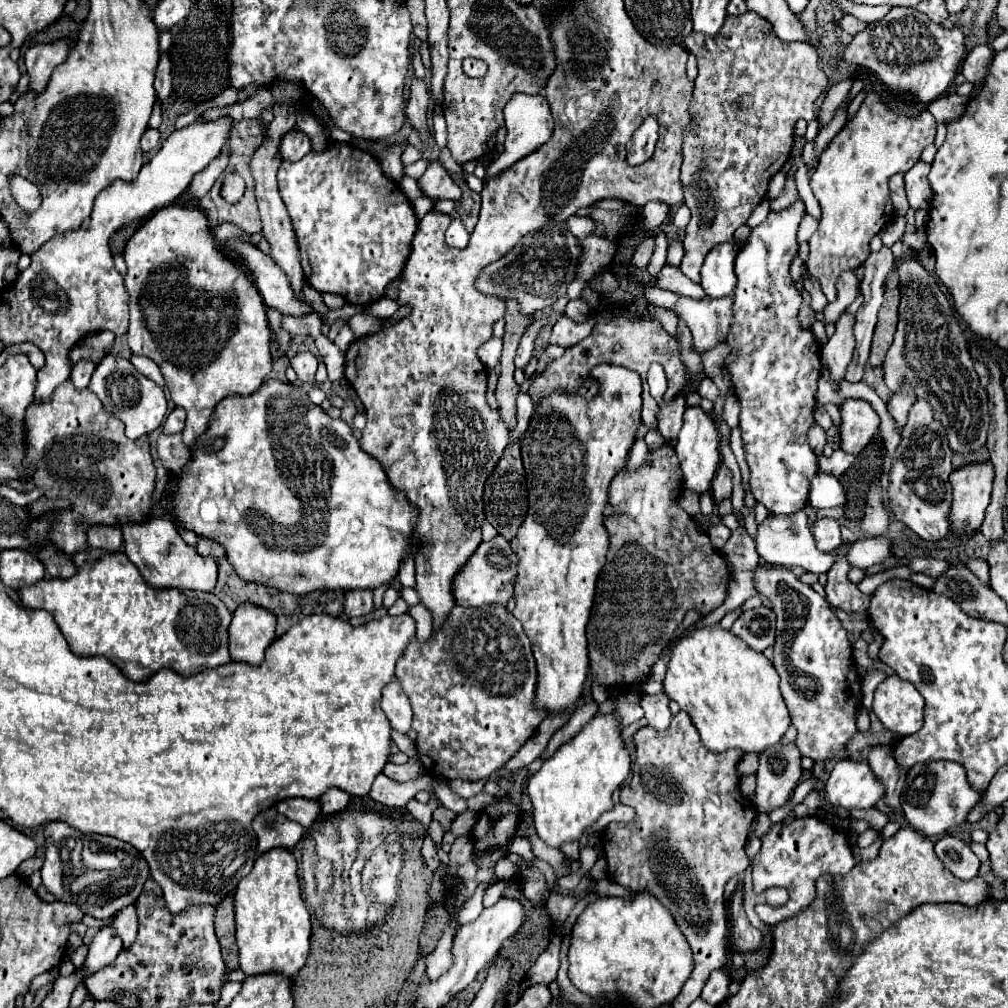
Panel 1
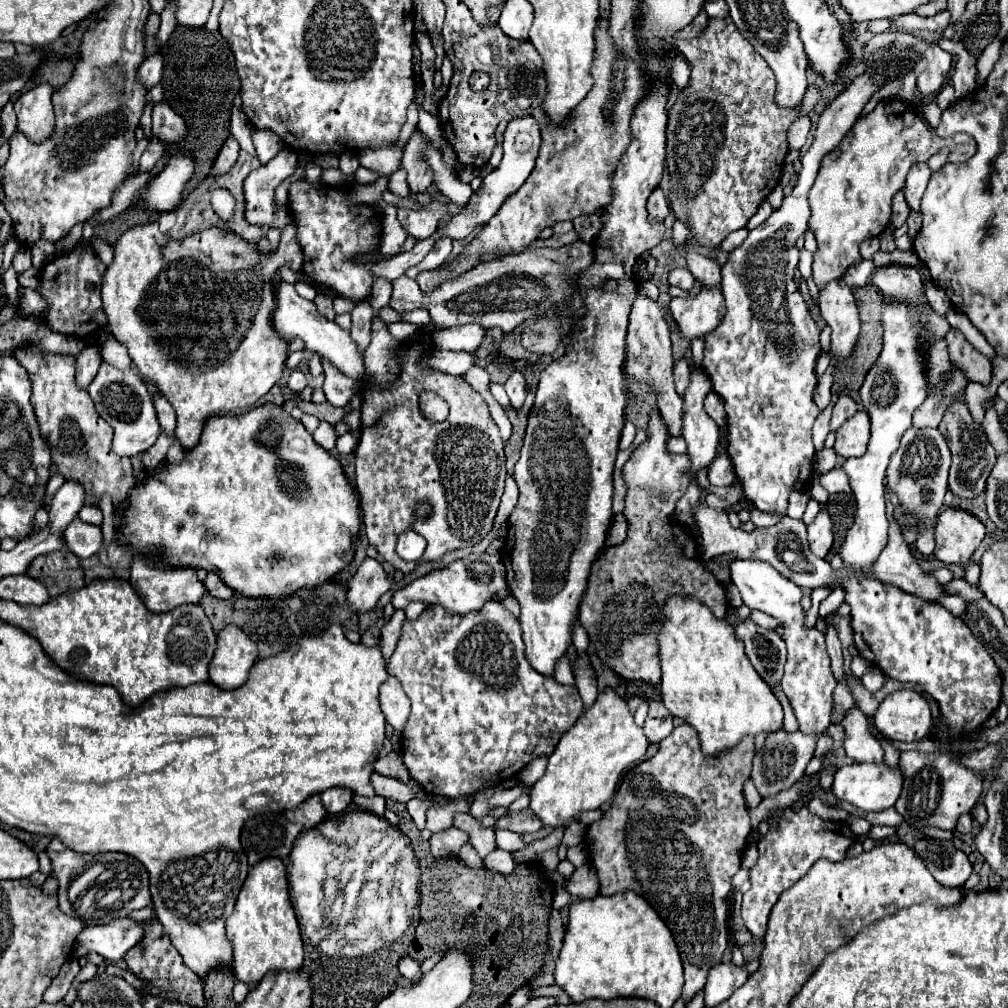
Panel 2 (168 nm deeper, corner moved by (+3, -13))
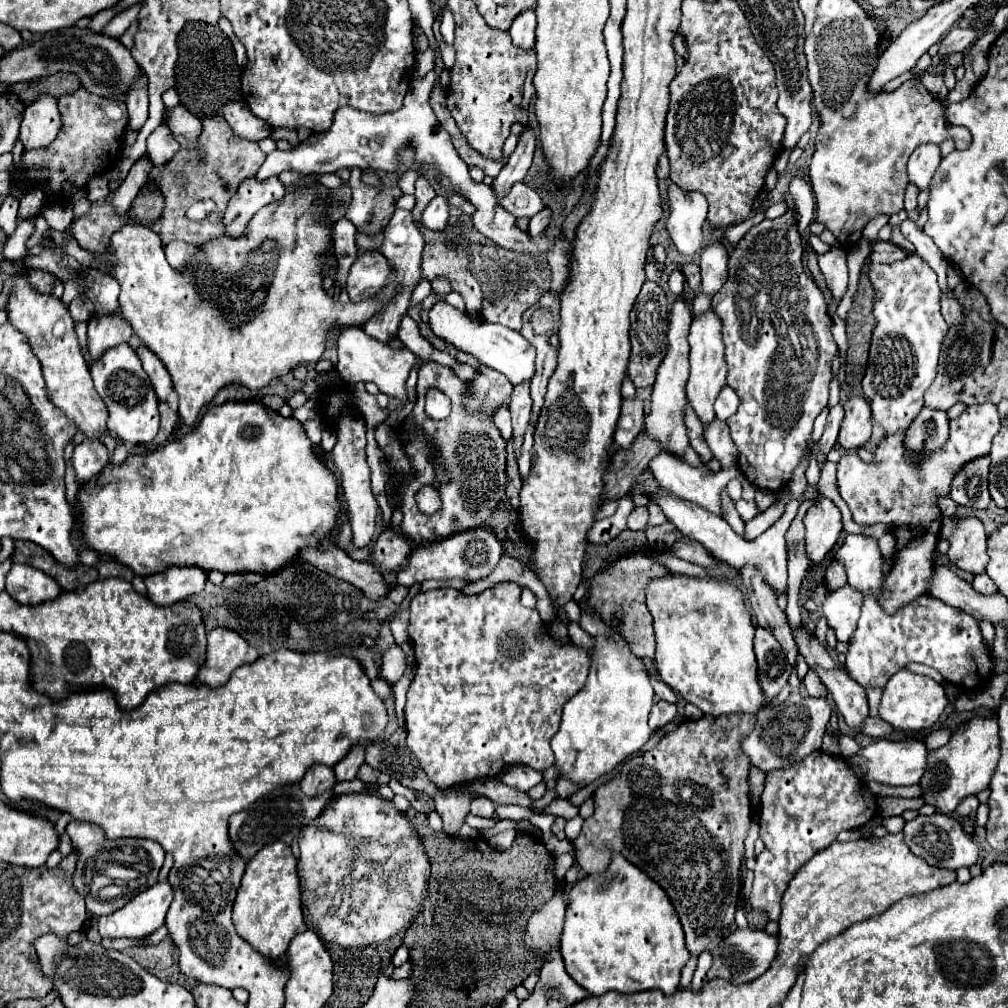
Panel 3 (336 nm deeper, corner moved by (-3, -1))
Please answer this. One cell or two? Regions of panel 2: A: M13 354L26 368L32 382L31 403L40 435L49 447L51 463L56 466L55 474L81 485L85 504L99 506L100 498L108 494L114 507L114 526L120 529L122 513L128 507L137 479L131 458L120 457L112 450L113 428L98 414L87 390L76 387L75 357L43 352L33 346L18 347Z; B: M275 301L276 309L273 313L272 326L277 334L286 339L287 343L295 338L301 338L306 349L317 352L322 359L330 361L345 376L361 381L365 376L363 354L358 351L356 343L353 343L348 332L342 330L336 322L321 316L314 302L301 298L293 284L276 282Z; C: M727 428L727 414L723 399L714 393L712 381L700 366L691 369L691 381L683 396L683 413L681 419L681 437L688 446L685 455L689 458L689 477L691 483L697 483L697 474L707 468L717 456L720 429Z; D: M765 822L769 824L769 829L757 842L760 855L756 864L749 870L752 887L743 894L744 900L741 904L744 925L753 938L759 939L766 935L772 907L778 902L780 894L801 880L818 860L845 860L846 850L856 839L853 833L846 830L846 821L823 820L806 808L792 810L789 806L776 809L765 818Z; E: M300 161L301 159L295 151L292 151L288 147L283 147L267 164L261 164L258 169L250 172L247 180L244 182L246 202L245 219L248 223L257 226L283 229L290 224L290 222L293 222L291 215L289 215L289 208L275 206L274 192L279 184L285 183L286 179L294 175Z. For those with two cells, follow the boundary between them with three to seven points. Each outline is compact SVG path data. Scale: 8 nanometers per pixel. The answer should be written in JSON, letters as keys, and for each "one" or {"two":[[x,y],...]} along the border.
{"A":"one","B":"one","C":{"two":[[712,391],[704,397],[702,407],[721,428]]},"D":"one","E":"one"}

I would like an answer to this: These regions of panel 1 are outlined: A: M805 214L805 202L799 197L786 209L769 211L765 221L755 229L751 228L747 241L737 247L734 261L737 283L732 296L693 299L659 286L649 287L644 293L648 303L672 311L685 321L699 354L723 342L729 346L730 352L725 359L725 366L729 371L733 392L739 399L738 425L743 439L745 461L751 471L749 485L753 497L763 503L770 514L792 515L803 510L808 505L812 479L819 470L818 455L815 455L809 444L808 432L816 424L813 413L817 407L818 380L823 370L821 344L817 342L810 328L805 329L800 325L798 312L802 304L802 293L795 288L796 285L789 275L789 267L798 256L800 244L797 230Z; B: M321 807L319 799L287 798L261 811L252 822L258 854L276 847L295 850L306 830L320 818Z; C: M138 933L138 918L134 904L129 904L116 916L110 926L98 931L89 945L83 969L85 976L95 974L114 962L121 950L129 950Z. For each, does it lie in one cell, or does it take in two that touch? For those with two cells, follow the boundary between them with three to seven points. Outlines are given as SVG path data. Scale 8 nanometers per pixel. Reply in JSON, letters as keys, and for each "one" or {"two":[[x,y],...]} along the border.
{"A":{"two":[[732,295],[732,320],[724,338],[725,341]]},"B":{"two":[[276,806],[275,808],[280,813],[292,821],[298,822],[305,830]]},"C":{"two":[[110,925],[110,928],[120,939],[123,949]]}}

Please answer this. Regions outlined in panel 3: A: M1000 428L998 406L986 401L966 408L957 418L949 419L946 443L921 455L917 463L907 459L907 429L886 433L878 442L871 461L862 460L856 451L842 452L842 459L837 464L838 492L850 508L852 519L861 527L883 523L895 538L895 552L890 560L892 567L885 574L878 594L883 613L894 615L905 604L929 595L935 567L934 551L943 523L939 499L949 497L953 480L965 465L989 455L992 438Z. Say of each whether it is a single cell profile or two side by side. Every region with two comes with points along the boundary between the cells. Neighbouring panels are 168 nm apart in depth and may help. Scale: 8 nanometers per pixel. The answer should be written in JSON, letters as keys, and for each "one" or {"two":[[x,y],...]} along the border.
{"A":"one"}

